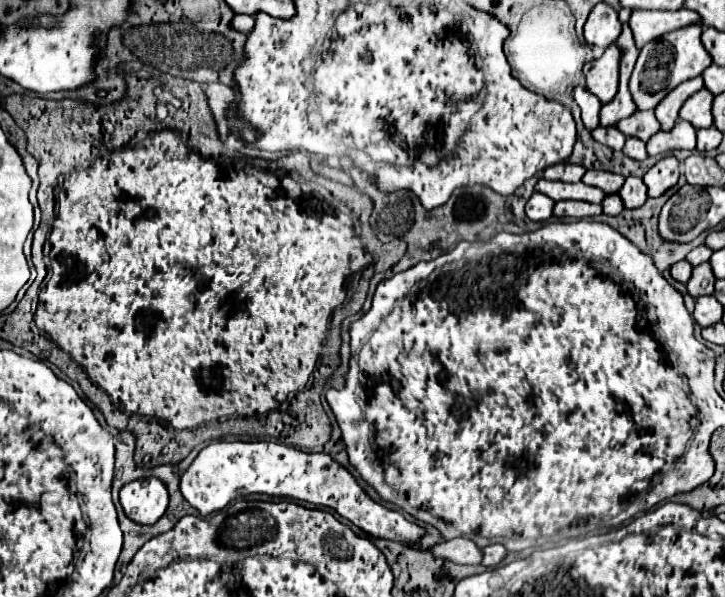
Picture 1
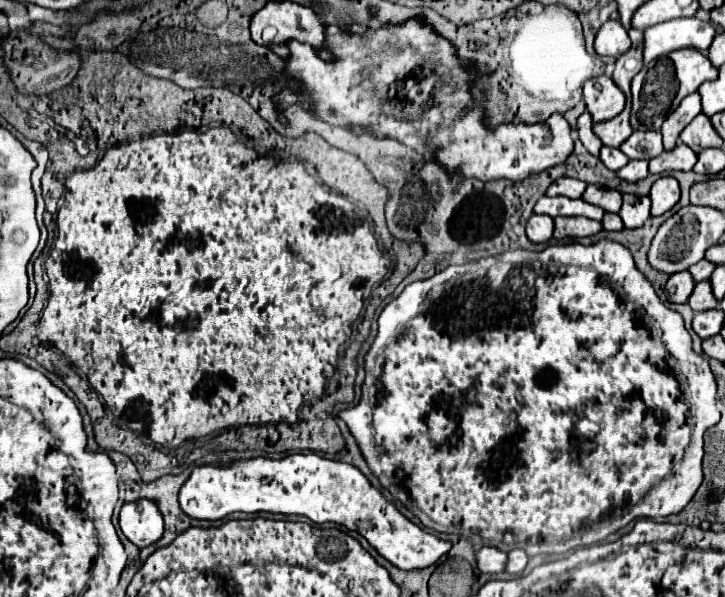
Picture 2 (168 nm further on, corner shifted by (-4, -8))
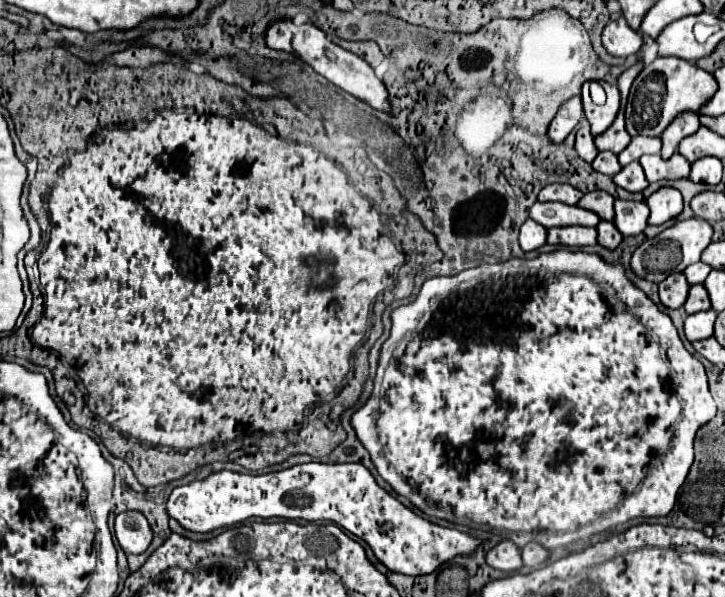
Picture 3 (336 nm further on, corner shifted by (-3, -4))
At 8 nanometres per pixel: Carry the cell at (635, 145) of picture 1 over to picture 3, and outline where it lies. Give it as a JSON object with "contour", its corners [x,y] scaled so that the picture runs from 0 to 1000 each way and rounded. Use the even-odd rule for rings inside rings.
{"contour":[[[880,270],[866,273],[863,280],[858,280],[858,283],[847,293],[847,307],[850,307],[852,313],[858,313],[858,317],[872,320],[872,323],[886,320],[886,317],[894,313],[894,300],[891,300],[891,293],[888,293],[888,286],[886,286],[886,276],[883,276]]]}

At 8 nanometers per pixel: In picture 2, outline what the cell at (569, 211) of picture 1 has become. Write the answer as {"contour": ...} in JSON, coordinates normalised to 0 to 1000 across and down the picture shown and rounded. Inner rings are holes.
{"contour":[[[766,367],[766,400],[779,400],[779,397],[815,397],[829,387],[829,374],[821,374],[818,367]]]}

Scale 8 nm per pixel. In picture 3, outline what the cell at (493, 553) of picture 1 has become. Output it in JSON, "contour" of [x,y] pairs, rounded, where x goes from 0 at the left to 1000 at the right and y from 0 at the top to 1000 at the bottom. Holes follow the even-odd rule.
{"contour":[[[728,910],[720,916],[720,940],[726,950],[745,950],[756,933],[756,923],[742,910]]]}

